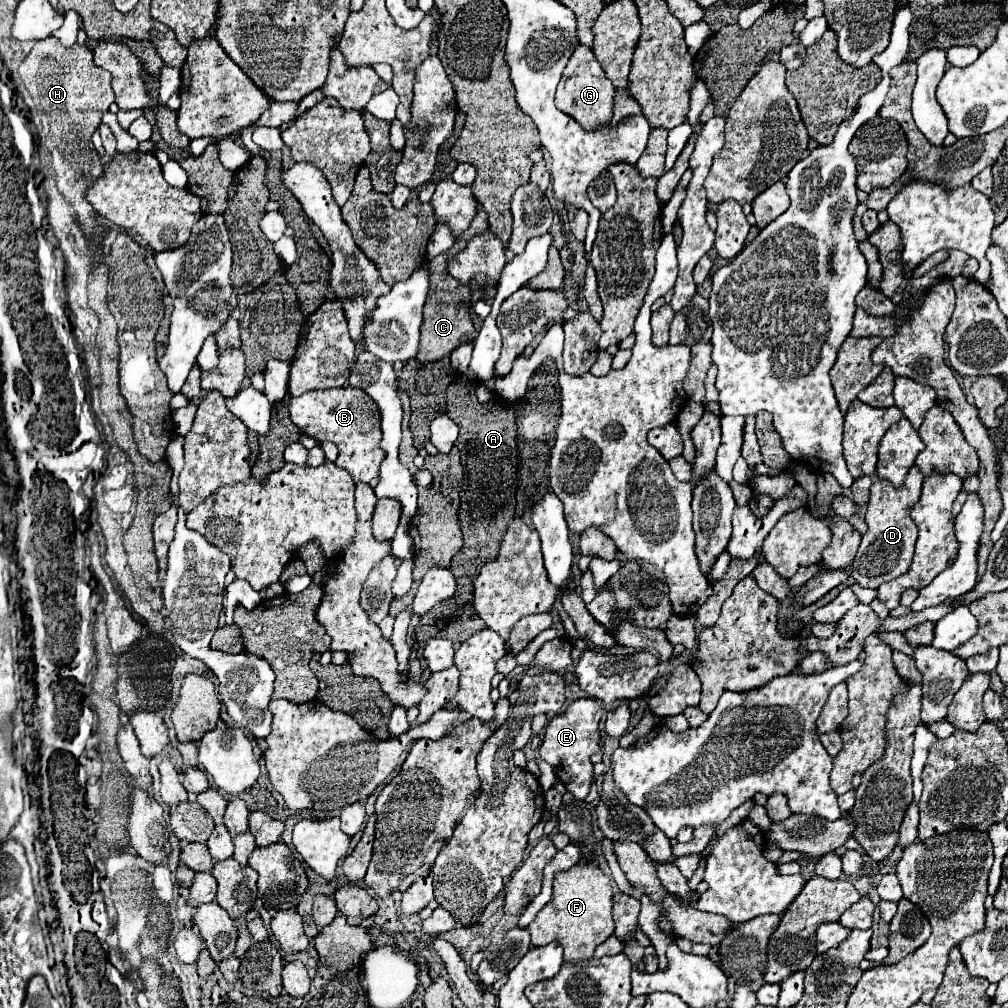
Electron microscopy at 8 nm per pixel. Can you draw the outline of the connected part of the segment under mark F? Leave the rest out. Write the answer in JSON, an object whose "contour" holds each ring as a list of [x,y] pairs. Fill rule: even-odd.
{"contour":[[[576,864],[566,872],[554,874],[552,900],[530,922],[532,946],[544,946],[552,940],[564,948],[564,960],[590,960],[596,946],[614,934],[612,920],[612,880],[596,864]]]}

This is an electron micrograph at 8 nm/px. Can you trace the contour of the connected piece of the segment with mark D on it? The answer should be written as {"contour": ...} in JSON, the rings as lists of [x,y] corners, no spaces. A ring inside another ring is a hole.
{"contour":[[[916,466],[910,468],[910,472],[900,488],[894,488],[888,480],[874,478],[874,484],[870,490],[870,502],[866,508],[868,532],[862,536],[858,554],[852,562],[852,576],[860,586],[878,588],[880,584],[898,578],[900,574],[904,574],[910,568],[912,556],[914,556],[914,544],[916,544],[916,536],[918,536],[916,524],[910,518],[910,510],[920,498],[922,480],[924,480],[924,476]]]}

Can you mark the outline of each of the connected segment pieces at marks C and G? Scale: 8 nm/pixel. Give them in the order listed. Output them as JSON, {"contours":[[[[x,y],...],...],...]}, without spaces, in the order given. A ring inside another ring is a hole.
{"contours":[[[[478,204],[478,214],[474,216],[470,228],[462,236],[458,236],[458,240],[449,250],[438,254],[432,260],[428,260],[428,264],[430,264],[430,296],[426,298],[426,308],[422,310],[422,344],[420,344],[420,350],[418,350],[420,362],[436,362],[436,360],[444,358],[446,354],[450,354],[460,342],[470,342],[470,338],[474,338],[474,334],[476,334],[472,320],[470,320],[470,312],[468,312],[472,292],[470,292],[468,286],[462,286],[458,280],[448,276],[446,262],[452,256],[456,256],[456,252],[462,252],[462,248],[466,248],[466,244],[474,236],[474,232],[480,234],[480,232],[488,230],[486,218],[488,216],[486,216],[482,204]],[[458,300],[466,300],[466,304],[462,308],[458,308]],[[464,338],[468,338],[468,340],[464,340]]],[[[578,44],[558,84],[556,106],[568,116],[572,116],[582,128],[594,130],[598,126],[606,126],[612,122],[612,98],[614,98],[614,84],[604,76],[604,70],[596,60],[596,56],[592,54],[592,50]]]]}

